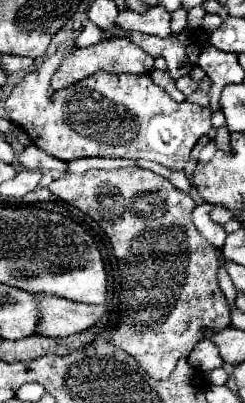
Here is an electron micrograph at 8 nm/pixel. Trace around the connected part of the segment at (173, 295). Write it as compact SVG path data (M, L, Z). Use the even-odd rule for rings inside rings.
M143 168L89 170L85 174L65 174L49 184L49 190L61 200L73 204L91 216L107 234L121 270L121 292L117 306L117 326L109 342L133 356L155 380L167 378L179 358L189 358L205 332L221 332L229 326L229 306L217 284L219 252L193 226L191 212L195 202L189 194L177 190L167 178Z

